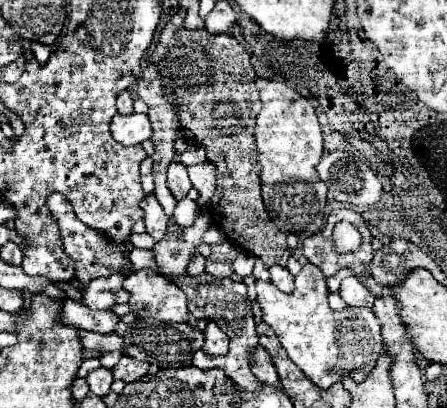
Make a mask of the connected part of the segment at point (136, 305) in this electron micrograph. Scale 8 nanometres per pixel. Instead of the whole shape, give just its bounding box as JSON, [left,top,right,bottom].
[124,271,190,323]

